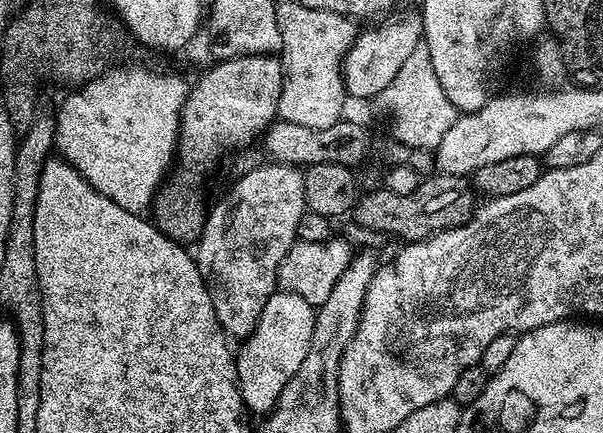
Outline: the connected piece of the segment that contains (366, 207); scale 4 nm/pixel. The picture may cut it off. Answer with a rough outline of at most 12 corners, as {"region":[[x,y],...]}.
{"region":[[430,175],[408,195],[359,196],[352,221],[399,242],[463,225],[466,177]]}

